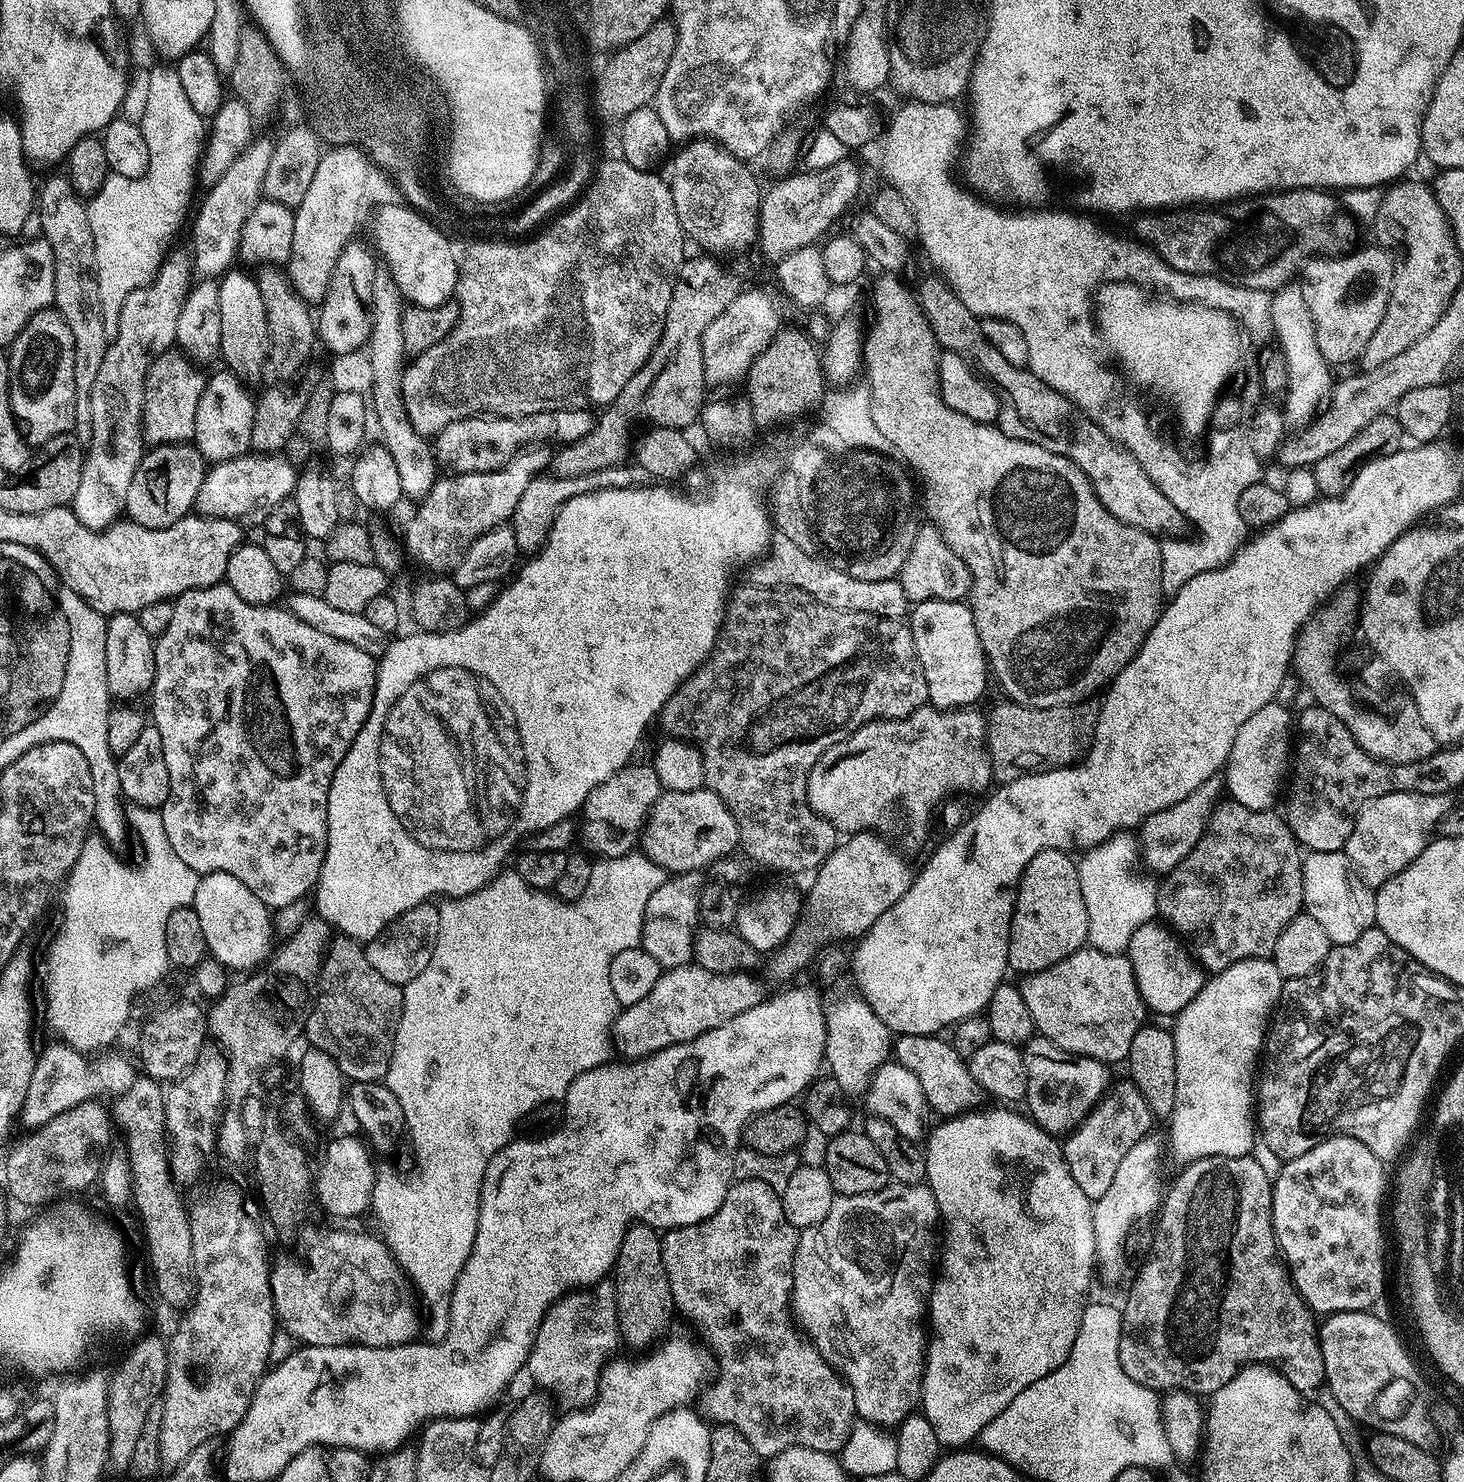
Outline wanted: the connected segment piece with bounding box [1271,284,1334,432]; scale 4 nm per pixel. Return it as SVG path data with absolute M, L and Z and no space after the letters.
M1298 284L1285 285L1272 300L1272 316L1276 340L1286 360L1289 378L1288 390L1284 395L1284 425L1292 432L1310 426L1319 410L1329 399L1334 387L1332 365L1318 347L1317 330L1314 329L1313 315L1306 306L1305 296Z

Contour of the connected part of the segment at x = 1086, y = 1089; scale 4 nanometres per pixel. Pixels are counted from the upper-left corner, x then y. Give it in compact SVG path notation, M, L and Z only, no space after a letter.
M1036 1034L1023 1045L1024 1065L1028 1075L1027 1115L1050 1135L1060 1138L1082 1123L1104 1099L1109 1087L1109 1065L1093 1056L1079 1056L1057 1048L1054 1042Z

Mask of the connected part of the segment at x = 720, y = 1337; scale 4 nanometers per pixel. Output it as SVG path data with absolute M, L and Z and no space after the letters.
M755 1178L735 1181L729 1188L722 1206L718 1206L718 1210L714 1210L714 1214L710 1214L710 1218L706 1218L701 1224L669 1228L660 1237L662 1266L666 1270L666 1278L670 1282L670 1294L675 1311L679 1315L681 1312L696 1327L697 1334L704 1339L705 1346L712 1351L713 1358L720 1363L720 1373L717 1374L716 1382L712 1388L705 1387L699 1393L698 1403L700 1402L701 1408L699 1411L702 1413L703 1419L713 1425L729 1424L737 1428L746 1438L746 1442L750 1442L750 1446L754 1446L754 1450L761 1458L771 1458L782 1450L794 1446L802 1446L810 1450L822 1450L833 1454L839 1453L840 1449L846 1446L846 1438L850 1438L852 1425L858 1420L854 1394L850 1390L850 1386L844 1383L844 1377L824 1361L822 1354L816 1347L810 1342L806 1342L805 1337L801 1335L790 1319L792 1263L799 1241L800 1232L788 1221L784 1213L784 1201L781 1193L777 1189L775 1192L766 1181L755 1180Z

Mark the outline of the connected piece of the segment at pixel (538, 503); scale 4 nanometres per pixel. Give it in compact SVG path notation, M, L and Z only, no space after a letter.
M626 467L596 470L585 476L572 478L562 478L555 474L533 476L530 486L526 486L526 491L518 501L518 510L514 510L510 521L510 526L514 530L514 538L518 542L521 553L535 554L544 547L544 543L548 541L554 518L560 512L561 504L570 502L570 498L578 498L587 492L597 492L600 488L627 488L635 485L637 483L636 476Z

